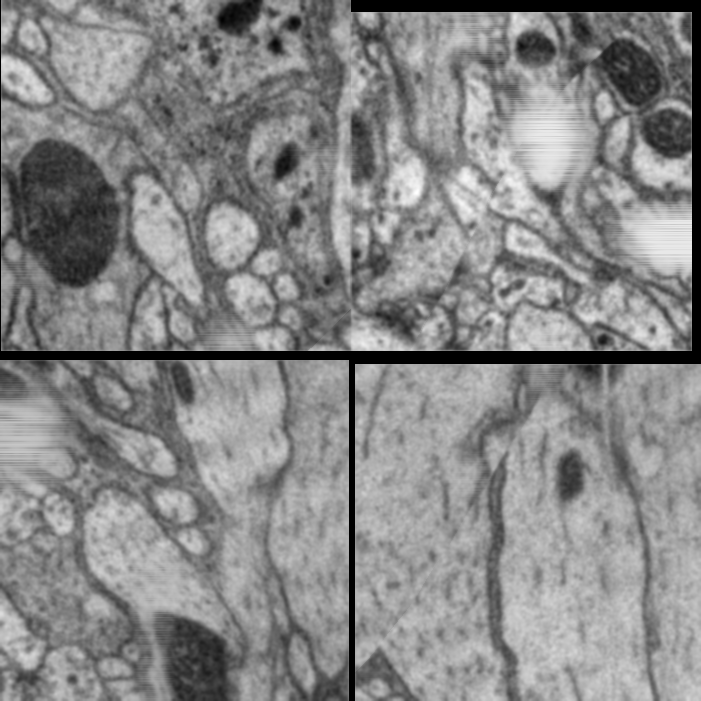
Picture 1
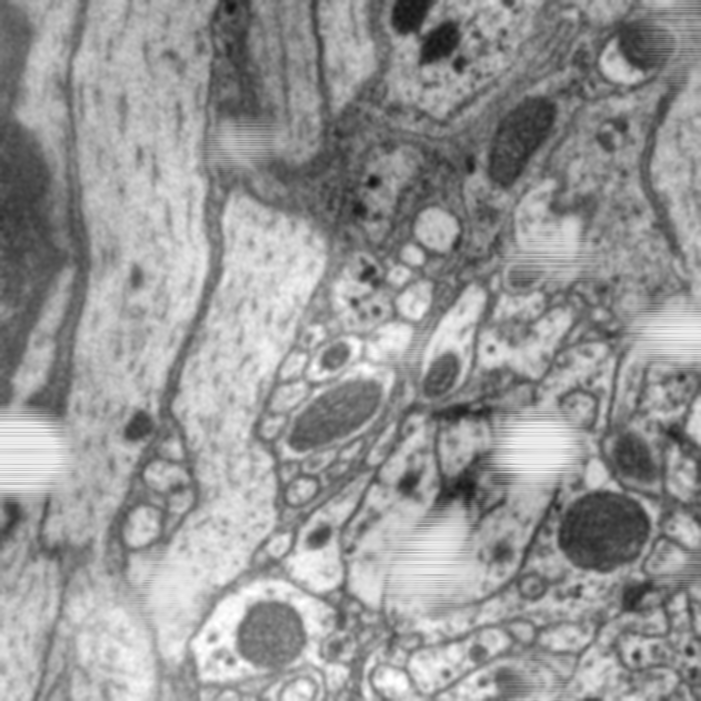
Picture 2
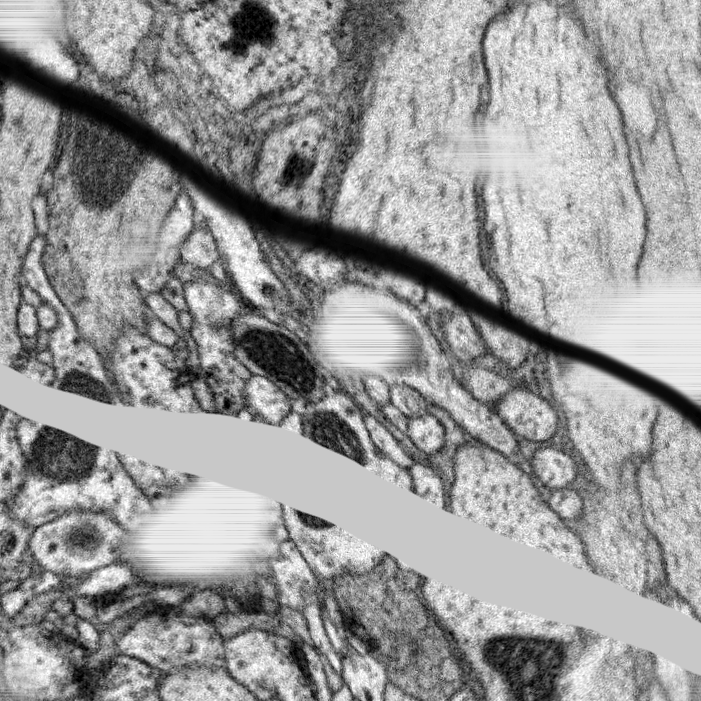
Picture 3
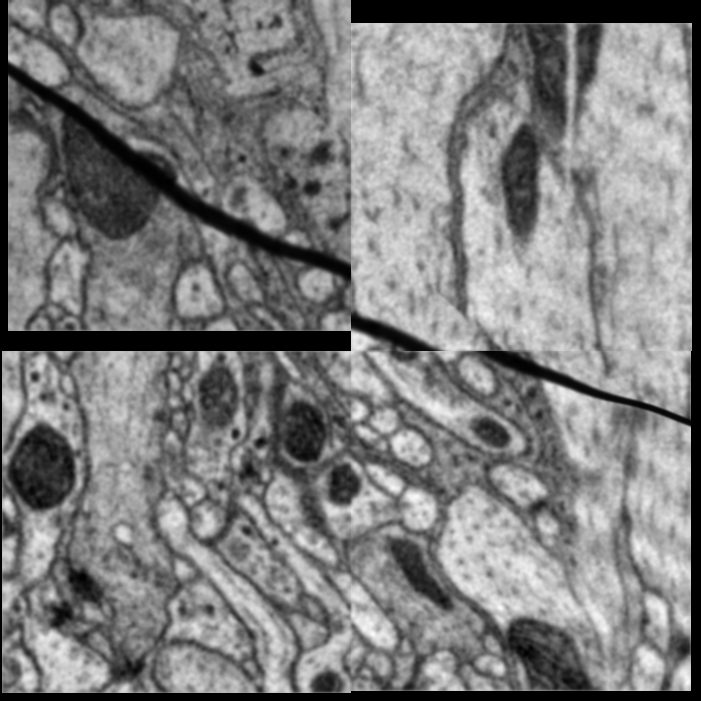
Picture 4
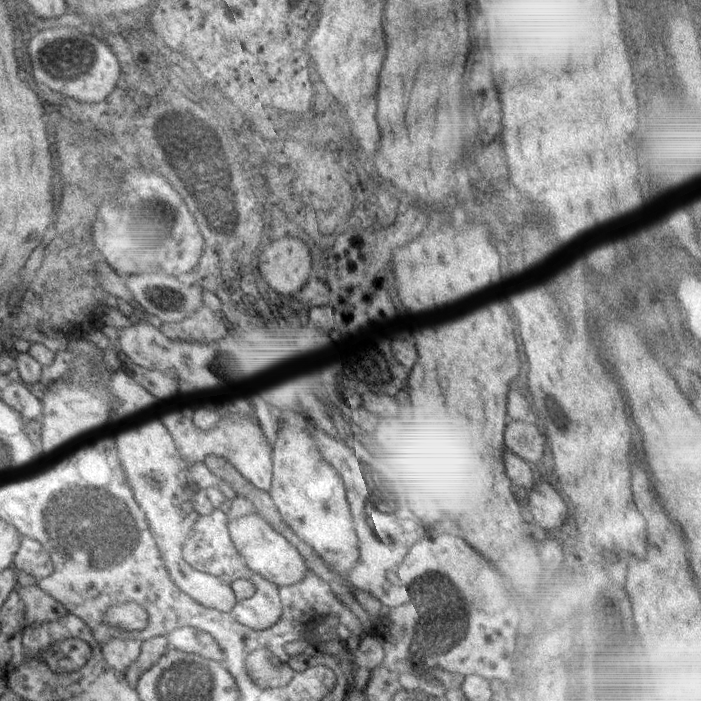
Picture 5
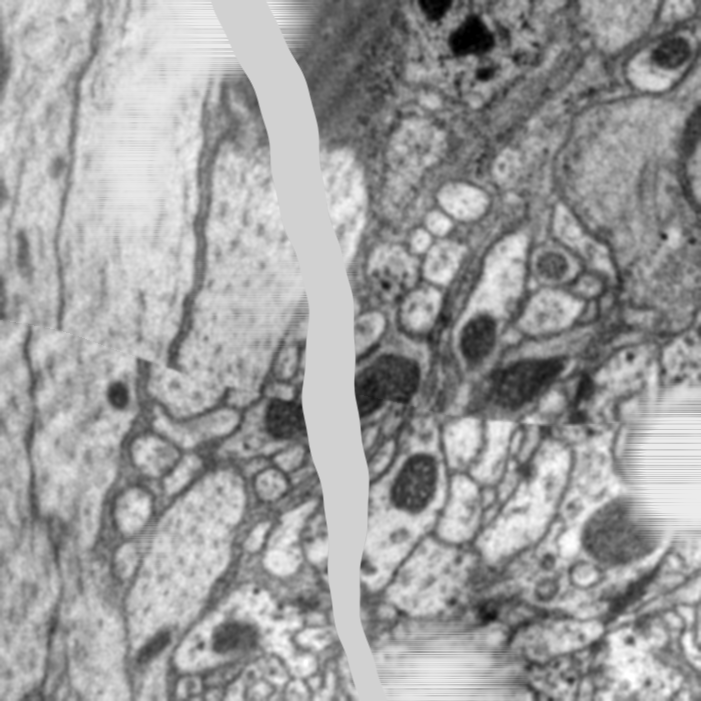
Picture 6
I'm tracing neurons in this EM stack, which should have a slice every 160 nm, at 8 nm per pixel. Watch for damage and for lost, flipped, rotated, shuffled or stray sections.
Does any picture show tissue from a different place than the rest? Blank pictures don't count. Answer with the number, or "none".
none

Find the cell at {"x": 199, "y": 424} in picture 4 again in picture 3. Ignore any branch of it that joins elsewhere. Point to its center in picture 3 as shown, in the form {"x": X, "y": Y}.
{"x": 213, "y": 308}

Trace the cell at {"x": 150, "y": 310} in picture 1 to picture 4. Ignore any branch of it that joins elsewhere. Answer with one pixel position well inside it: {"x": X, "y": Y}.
{"x": 198, "y": 298}

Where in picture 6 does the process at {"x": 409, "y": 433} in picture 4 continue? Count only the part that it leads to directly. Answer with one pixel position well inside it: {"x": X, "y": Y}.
{"x": 270, "y": 484}

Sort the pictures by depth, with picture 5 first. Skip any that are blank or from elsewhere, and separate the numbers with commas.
5, 2, 6, 3, 1, 4

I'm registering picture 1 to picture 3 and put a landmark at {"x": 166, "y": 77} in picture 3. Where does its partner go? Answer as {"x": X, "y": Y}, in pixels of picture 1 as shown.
{"x": 152, "y": 91}

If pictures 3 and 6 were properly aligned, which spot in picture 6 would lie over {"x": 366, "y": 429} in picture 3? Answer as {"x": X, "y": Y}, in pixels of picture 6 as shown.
{"x": 383, "y": 470}

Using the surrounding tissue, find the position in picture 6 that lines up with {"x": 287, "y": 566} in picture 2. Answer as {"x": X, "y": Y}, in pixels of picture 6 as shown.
{"x": 251, "y": 563}

